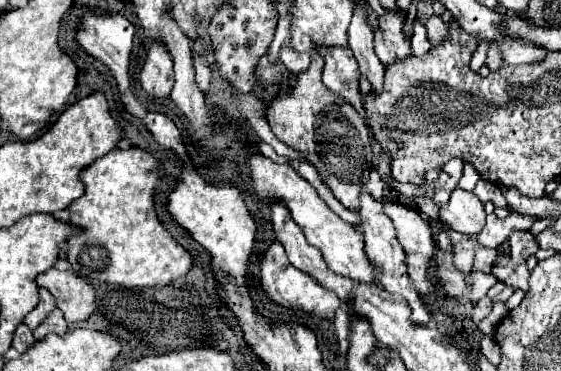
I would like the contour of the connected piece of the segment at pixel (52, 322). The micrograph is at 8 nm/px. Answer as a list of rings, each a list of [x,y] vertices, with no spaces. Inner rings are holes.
[[[55,309],[55,311],[33,331],[33,335],[35,335],[37,341],[41,341],[41,339],[43,339],[45,335],[49,335],[49,333],[57,333],[57,335],[67,333],[67,321],[65,321],[61,309]]]

